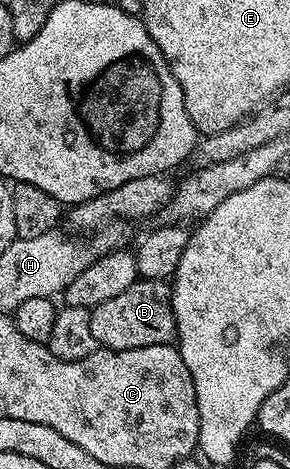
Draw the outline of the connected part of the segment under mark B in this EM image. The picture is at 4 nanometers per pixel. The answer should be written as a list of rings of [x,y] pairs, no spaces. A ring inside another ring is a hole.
[[[139,280],[124,295],[107,299],[90,310],[92,335],[103,349],[128,351],[136,347],[169,345],[175,340],[178,328],[170,302],[170,285],[166,281]]]

